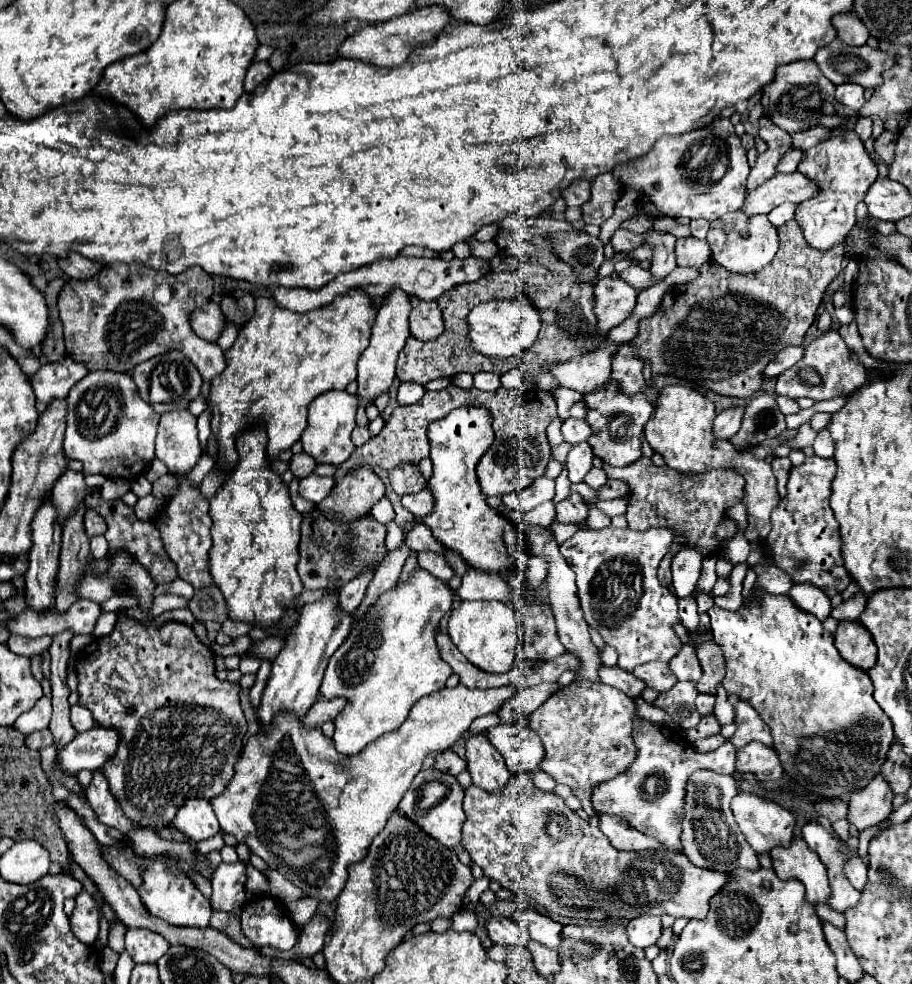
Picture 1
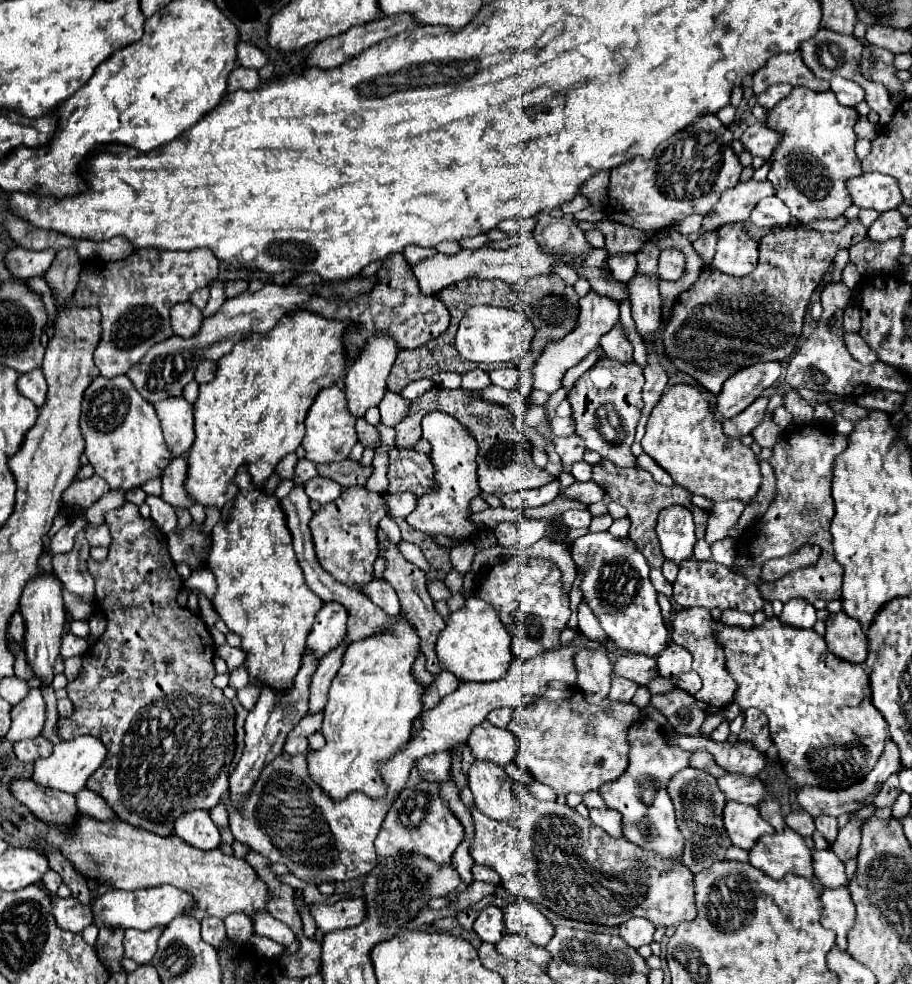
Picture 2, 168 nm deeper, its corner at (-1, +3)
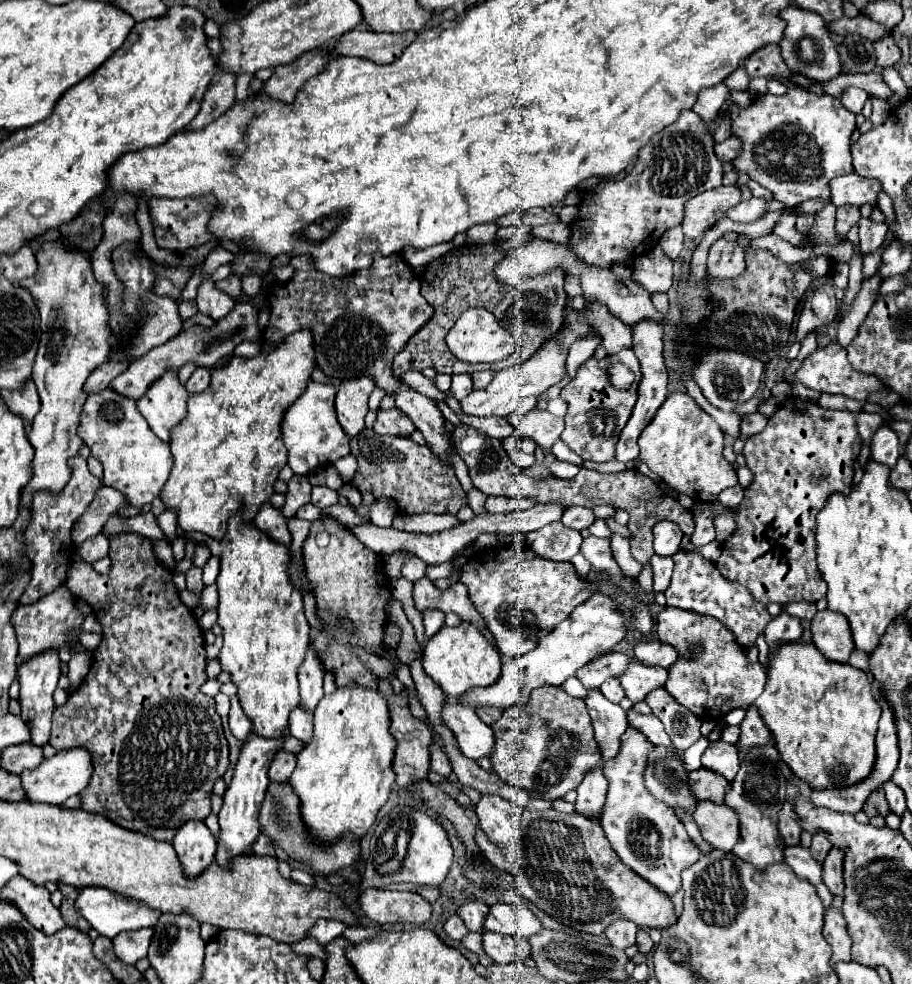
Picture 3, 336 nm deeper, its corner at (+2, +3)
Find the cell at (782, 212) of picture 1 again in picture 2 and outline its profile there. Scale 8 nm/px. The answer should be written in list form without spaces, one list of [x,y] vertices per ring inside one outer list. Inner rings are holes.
[[[776,195],[768,199],[760,199],[760,203],[756,205],[756,209],[752,209],[752,215],[750,215],[750,221],[758,227],[778,227],[778,225],[790,223],[790,219],[792,217],[788,207],[784,207],[784,203],[776,199]]]

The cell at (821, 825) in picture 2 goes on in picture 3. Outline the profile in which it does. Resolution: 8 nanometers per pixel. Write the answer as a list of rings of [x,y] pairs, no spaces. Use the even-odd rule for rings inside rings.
[[[819,831],[819,833],[813,833],[813,843],[811,843],[809,851],[811,851],[813,857],[817,857],[817,861],[823,861],[831,847],[833,847],[833,843],[829,841],[827,835],[823,835],[821,831]]]

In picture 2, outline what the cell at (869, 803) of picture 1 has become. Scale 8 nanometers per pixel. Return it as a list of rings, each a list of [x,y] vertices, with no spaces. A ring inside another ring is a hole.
[[[866,805],[860,811],[852,813],[852,819],[848,821],[848,825],[844,825],[838,831],[838,839],[832,845],[832,851],[838,855],[838,859],[842,863],[848,863],[850,859],[854,859],[858,855],[858,847],[860,847],[860,825],[874,815],[874,807]]]

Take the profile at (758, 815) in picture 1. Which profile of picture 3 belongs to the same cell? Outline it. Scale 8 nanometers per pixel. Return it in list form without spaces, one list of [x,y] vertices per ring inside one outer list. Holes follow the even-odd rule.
[[[701,801],[693,815],[701,835],[715,849],[731,853],[739,841],[739,815],[729,805]]]

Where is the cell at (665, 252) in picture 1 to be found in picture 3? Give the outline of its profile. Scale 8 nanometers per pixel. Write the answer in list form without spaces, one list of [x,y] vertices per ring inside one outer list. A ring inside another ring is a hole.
[[[641,319],[631,329],[633,329],[633,353],[641,363],[643,377],[641,377],[639,391],[637,391],[639,399],[633,407],[631,419],[627,421],[625,429],[621,431],[621,437],[619,437],[619,443],[617,443],[617,461],[623,461],[623,463],[633,463],[639,457],[637,437],[643,431],[643,427],[655,417],[655,413],[663,405],[663,401],[667,399],[667,383],[669,383],[669,371],[667,371],[665,361],[663,361],[663,327],[661,327],[661,323]]]

